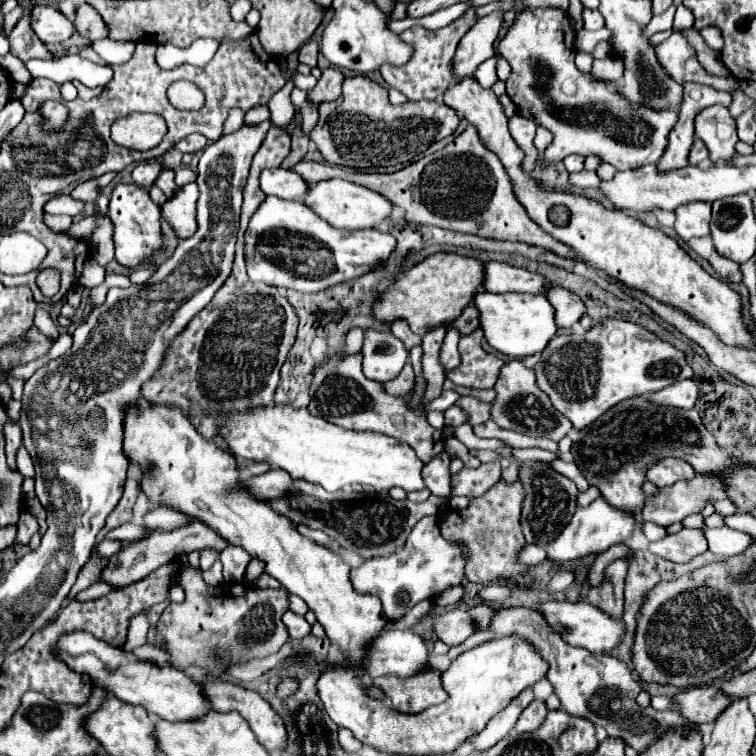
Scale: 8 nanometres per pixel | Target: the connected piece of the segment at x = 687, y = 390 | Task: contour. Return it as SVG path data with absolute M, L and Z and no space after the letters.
M693 379L679 381L675 385L669 385L667 389L661 389L651 395L651 401L659 405L669 405L669 407L679 407L679 409L691 409L699 397L697 383Z

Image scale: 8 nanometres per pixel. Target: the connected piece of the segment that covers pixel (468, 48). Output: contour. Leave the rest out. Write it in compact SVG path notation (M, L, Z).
M491 13L487 17L481 17L479 23L475 23L475 27L471 27L469 33L459 41L457 53L453 57L455 81L473 77L479 63L495 55L493 43L497 39L501 23L503 23L501 13Z

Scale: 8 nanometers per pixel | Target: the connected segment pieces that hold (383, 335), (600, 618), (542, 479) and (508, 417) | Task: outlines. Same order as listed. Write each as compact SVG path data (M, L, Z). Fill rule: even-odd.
M367 331L363 341L363 373L365 377L387 383L395 379L409 359L409 351L391 331Z
M547 601L537 611L545 617L547 625L563 637L565 643L569 643L573 647L583 647L583 649L587 649L591 653L611 651L619 643L619 639L621 639L621 635L625 631L623 621L615 621L615 619L607 617L607 613L603 613L601 609L595 609L587 601L577 601L577 603L571 603L571 601Z
M525 461L523 467L519 467L519 479L523 479L523 487L527 493L523 501L523 517L521 517L523 535L529 543L545 547L555 537L559 537L567 521L571 521L577 507L579 491L573 481L551 471L551 467L547 467L547 463L541 463L541 461Z
M509 361L503 365L501 375L495 383L497 397L491 405L491 419L503 427L511 429L523 435L535 435L535 437L547 437L551 441L561 441L567 431L573 427L567 417L563 417L549 401L549 397L537 387L535 373L527 369L521 361Z

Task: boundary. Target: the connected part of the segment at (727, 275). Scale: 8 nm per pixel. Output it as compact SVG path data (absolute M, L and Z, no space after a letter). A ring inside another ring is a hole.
M717 253L711 255L709 263L711 263L711 267L715 269L715 273L717 273L719 277L723 277L725 281L729 281L729 283L741 283L743 277L741 277L741 269L739 269L737 263L731 263L731 261L719 257Z

